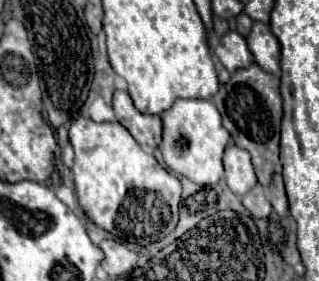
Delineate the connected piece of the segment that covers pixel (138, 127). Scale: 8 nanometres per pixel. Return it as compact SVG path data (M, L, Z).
M117 89L113 93L113 109L117 121L135 137L137 143L149 147L157 147L161 143L161 117L137 111L127 91Z

